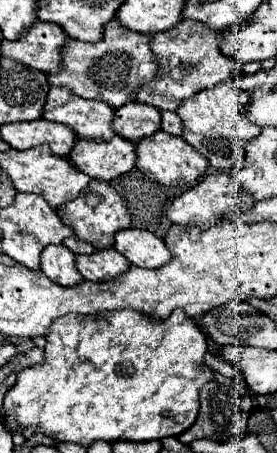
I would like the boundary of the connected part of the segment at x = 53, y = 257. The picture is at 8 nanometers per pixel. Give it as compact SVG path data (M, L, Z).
M46 246L42 252L42 272L60 286L78 286L84 278L76 270L76 256L64 246Z

